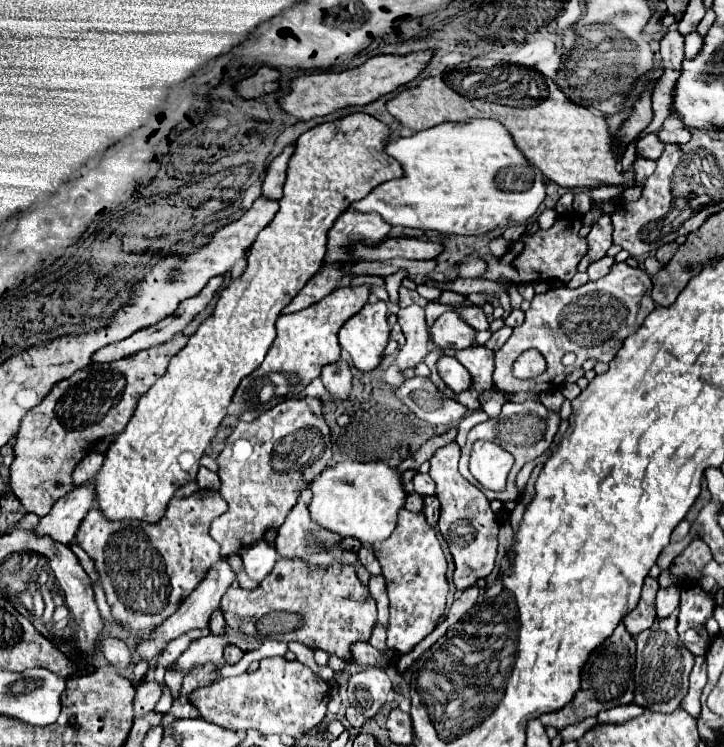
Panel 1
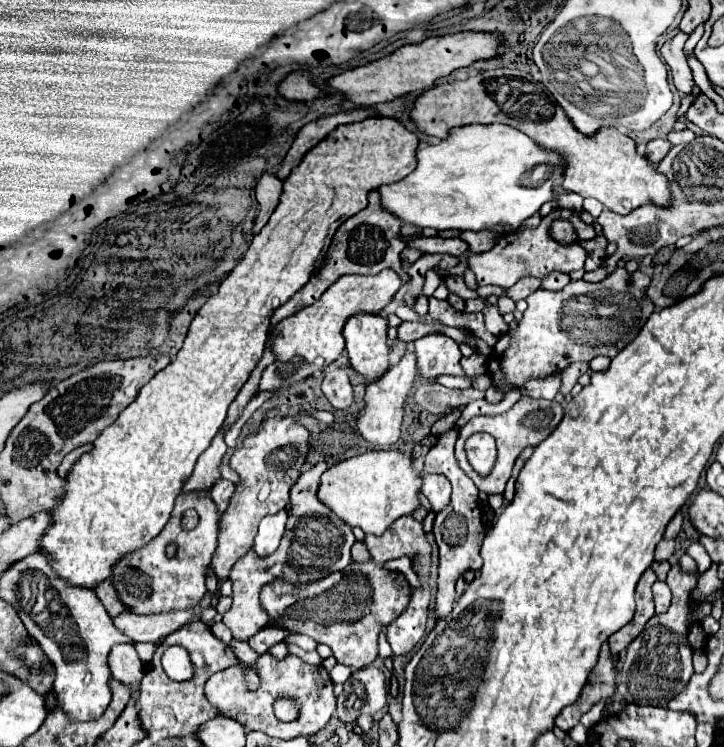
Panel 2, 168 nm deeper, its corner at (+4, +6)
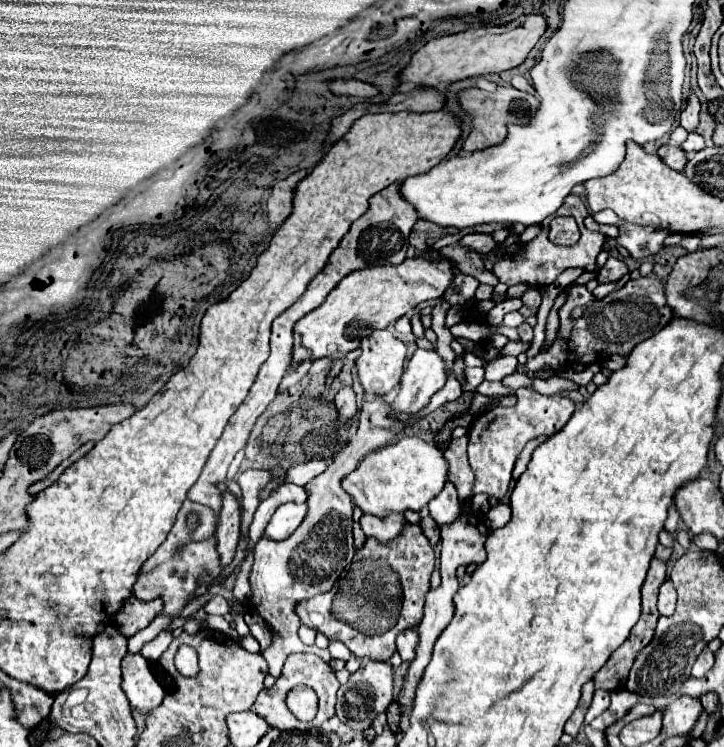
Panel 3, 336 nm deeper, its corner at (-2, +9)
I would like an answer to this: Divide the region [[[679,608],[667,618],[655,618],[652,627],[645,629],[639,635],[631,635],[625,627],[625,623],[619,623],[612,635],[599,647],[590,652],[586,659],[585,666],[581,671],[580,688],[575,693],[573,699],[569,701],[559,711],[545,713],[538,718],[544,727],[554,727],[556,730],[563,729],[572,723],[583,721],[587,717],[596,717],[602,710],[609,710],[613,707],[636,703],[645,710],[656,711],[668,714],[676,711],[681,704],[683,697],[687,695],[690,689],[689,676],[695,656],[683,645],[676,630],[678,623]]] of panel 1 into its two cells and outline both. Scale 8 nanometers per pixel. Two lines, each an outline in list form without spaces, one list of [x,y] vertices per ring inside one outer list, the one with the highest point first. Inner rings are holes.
[[[679,608],[667,618],[655,618],[652,627],[635,636],[634,702],[645,710],[668,714],[676,711],[690,689],[689,676],[695,656],[683,645],[676,630]]]
[[[624,622],[619,623],[612,635],[590,652],[581,671],[580,688],[573,699],[559,711],[540,715],[538,719],[541,724],[544,727],[554,727],[556,730],[560,730],[567,727],[567,725],[572,725],[572,723],[583,721],[587,717],[596,717],[602,710],[634,703],[636,691],[635,664],[635,636],[629,633]]]

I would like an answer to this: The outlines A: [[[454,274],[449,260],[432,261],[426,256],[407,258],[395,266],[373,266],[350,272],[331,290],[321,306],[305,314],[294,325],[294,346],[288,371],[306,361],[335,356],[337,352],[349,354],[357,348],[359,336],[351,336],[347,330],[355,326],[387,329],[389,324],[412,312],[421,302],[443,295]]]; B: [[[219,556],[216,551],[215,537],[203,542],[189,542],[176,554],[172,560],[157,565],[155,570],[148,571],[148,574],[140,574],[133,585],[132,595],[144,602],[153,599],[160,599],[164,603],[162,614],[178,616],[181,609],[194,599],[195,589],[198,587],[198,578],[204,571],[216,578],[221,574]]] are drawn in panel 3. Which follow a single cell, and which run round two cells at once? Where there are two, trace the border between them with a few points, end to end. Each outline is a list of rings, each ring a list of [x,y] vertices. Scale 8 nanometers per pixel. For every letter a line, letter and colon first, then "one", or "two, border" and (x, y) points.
A: one
B: one

